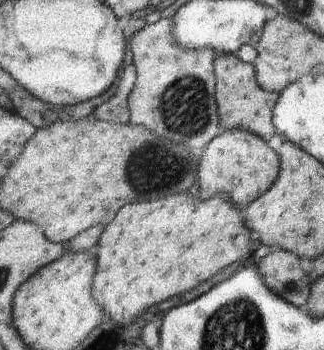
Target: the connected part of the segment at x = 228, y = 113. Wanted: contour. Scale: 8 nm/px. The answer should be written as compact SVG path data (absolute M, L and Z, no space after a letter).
M220 54L216 60L218 98L222 123L227 129L240 128L261 135L267 142L279 134L274 123L274 112L281 94L269 92L259 84L255 66L237 54Z

